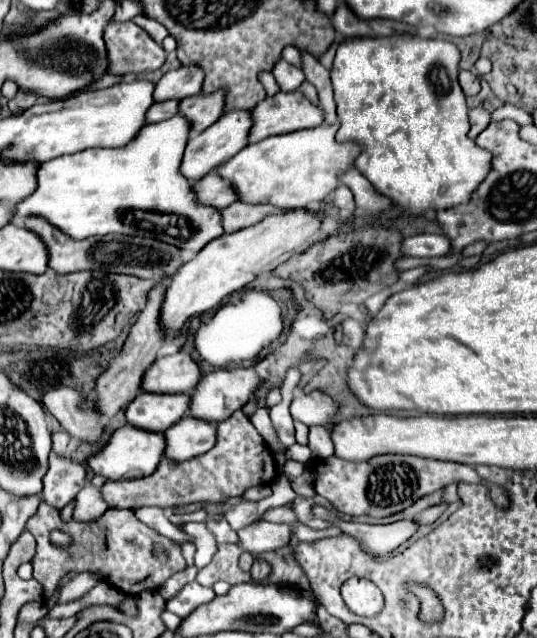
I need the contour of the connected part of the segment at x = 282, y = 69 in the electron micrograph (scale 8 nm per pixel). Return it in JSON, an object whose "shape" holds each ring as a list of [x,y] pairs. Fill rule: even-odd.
{"shape":[[[279,61],[277,67],[273,69],[273,75],[281,87],[281,91],[293,91],[299,89],[299,85],[305,81],[305,75],[299,67],[289,65],[287,61]]]}

